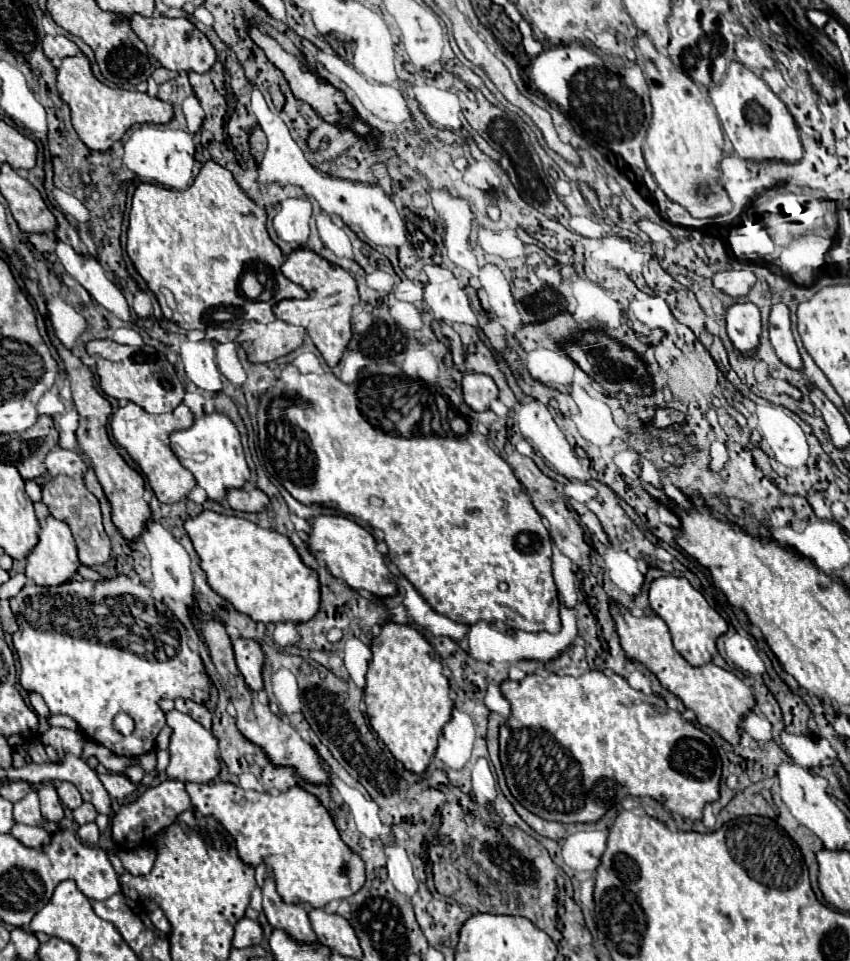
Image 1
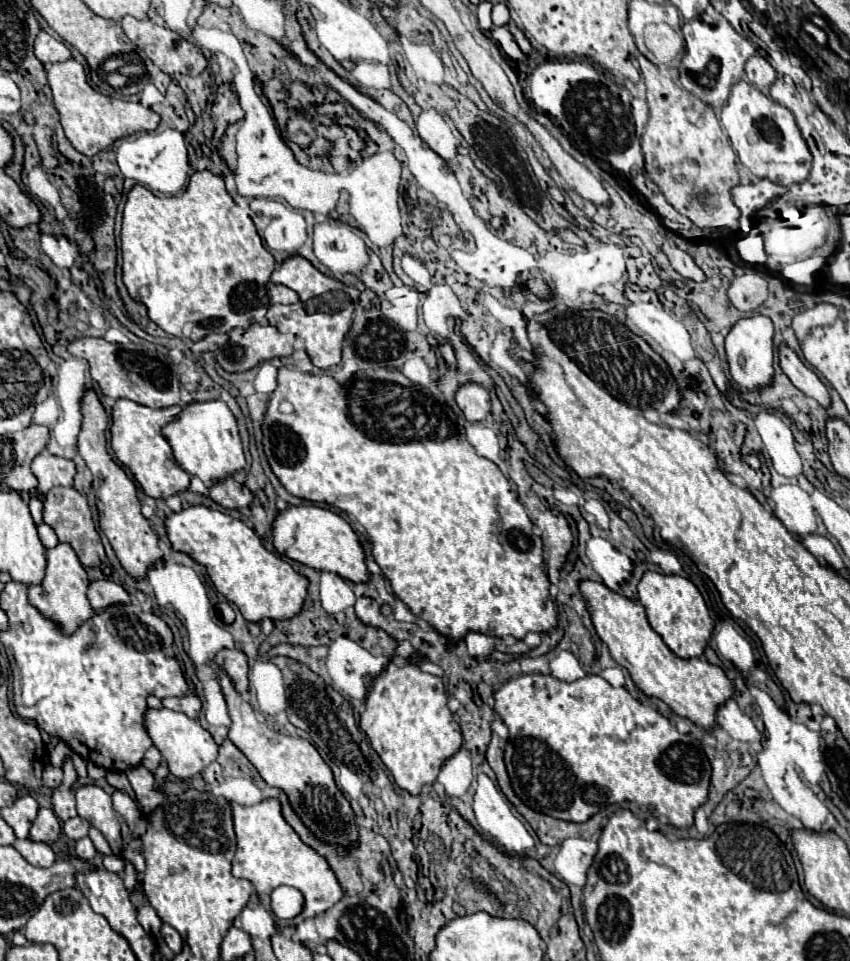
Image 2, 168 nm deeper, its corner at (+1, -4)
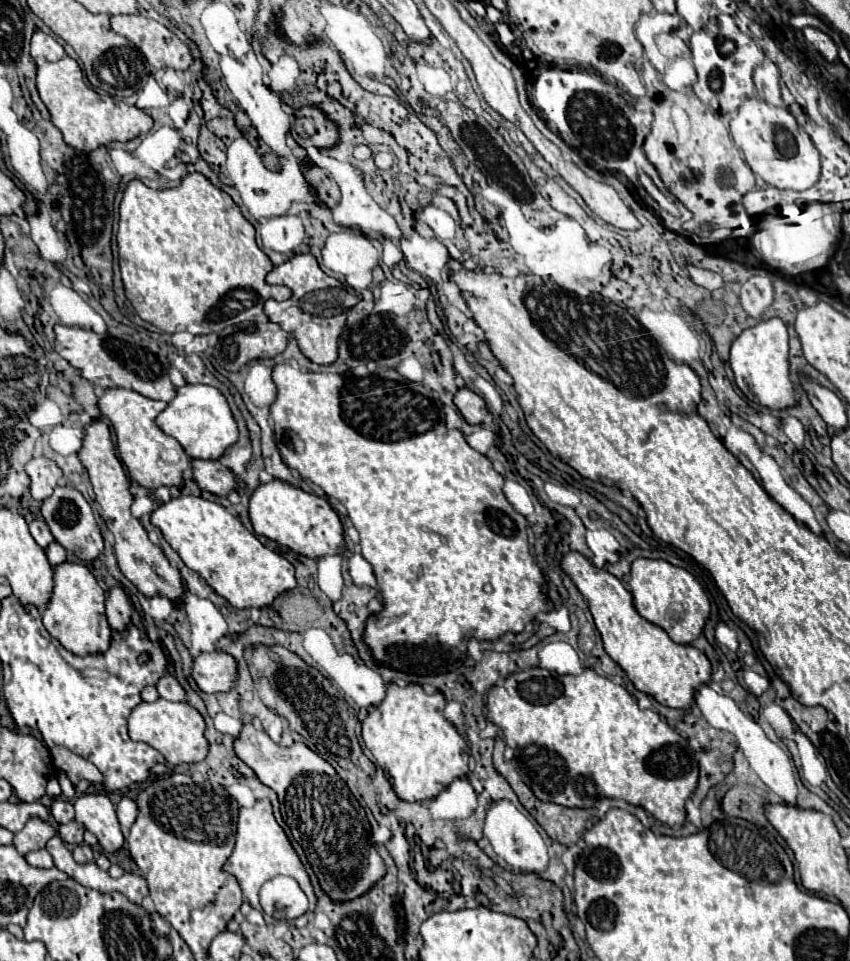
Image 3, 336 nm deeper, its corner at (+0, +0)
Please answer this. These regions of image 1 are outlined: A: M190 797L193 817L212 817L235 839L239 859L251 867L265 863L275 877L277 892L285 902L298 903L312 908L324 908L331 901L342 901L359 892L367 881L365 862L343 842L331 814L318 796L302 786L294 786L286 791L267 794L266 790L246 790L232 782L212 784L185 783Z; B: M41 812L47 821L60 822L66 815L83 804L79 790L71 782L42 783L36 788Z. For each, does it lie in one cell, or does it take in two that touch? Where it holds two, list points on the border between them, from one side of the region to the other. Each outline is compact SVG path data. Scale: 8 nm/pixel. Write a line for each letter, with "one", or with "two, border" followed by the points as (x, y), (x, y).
A: one
B: two, border (55, 784), (56, 792), (65, 810)

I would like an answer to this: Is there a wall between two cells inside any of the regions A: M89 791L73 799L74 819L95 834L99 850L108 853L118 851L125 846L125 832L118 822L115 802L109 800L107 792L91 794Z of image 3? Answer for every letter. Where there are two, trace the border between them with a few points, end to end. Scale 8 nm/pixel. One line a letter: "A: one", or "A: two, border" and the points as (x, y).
A: one

